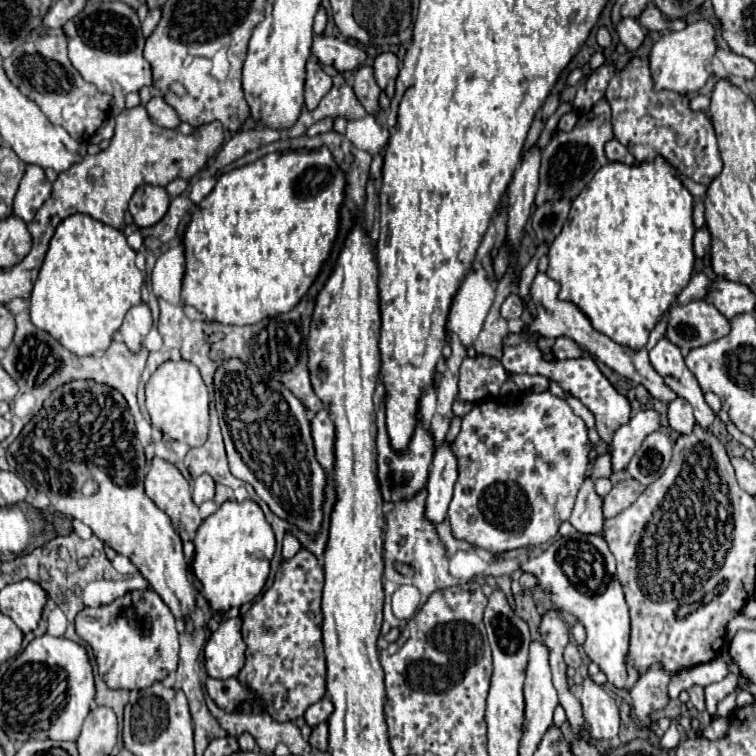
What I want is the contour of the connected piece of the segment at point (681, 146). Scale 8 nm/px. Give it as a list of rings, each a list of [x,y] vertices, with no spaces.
[[[648,53],[632,55],[624,69],[620,69],[608,83],[606,101],[612,107],[614,137],[640,161],[662,155],[682,175],[696,183],[708,185],[722,171],[722,159],[716,145],[714,125],[706,111],[692,111],[690,99],[674,91],[654,91],[652,73],[648,67]]]

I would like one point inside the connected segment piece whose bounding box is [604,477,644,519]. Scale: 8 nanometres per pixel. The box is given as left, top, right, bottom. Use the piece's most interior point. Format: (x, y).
(623, 494)

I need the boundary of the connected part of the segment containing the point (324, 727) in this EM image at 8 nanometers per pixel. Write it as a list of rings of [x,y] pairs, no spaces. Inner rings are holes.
[[[320,723],[318,727],[312,729],[310,745],[316,747],[316,749],[320,749],[320,751],[328,749],[328,723]]]

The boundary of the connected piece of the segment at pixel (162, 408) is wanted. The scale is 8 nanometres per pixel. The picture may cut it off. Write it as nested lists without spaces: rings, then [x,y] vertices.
[[[166,361],[162,363],[146,383],[146,409],[152,425],[166,433],[174,441],[182,441],[190,447],[200,447],[208,437],[208,387],[204,385],[198,367],[190,361]]]

